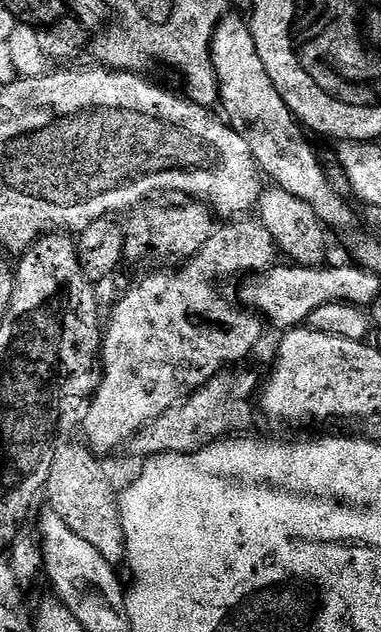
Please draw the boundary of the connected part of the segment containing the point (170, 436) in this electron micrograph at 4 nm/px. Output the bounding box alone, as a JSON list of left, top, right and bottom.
[131,375,253,457]

